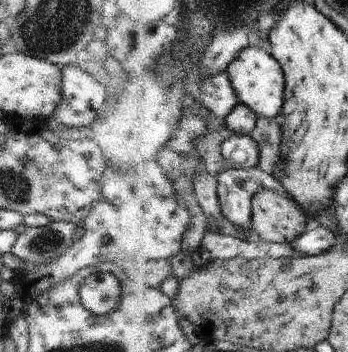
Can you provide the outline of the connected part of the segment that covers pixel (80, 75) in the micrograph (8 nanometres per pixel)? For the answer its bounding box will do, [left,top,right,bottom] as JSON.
[45,64,106,128]

